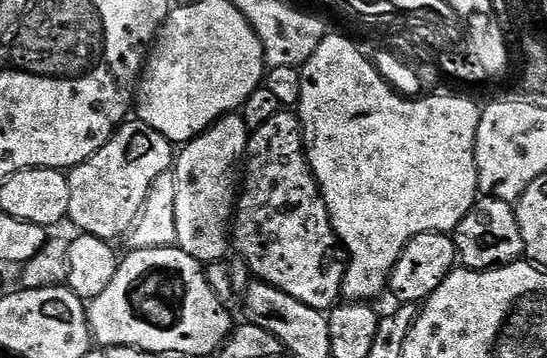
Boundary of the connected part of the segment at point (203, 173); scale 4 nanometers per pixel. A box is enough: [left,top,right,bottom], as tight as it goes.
[172,114,250,265]

